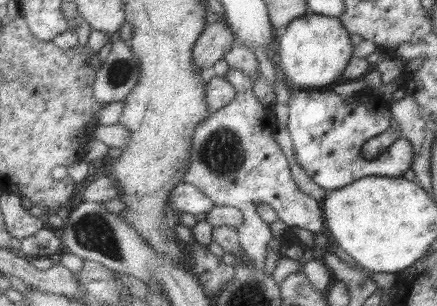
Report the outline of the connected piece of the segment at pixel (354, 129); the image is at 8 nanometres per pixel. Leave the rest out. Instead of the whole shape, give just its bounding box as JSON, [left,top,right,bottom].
[287,88,412,189]

